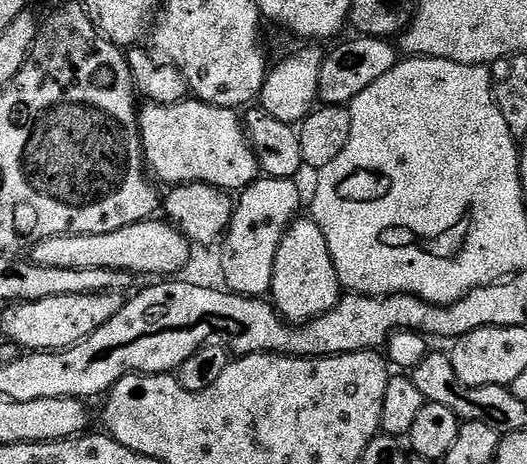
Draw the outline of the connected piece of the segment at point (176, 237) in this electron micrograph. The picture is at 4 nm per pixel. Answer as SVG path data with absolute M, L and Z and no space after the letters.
M146 221L115 229L115 233L94 235L60 235L47 237L31 248L31 258L47 269L111 269L128 271L136 276L177 277L187 265L190 241L172 222Z

